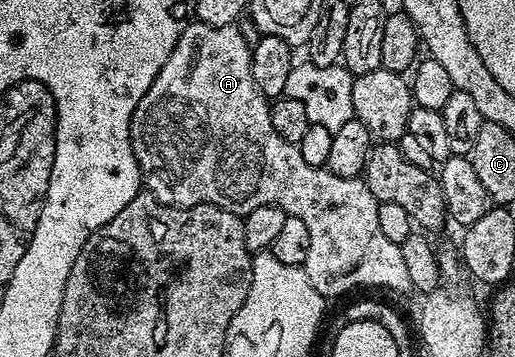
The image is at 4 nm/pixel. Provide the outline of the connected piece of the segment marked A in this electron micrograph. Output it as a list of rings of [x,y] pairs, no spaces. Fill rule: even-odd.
[[[194,19],[186,26],[186,30],[180,35],[180,39],[172,51],[172,55],[168,55],[168,63],[164,63],[164,67],[160,67],[160,75],[156,75],[152,87],[148,87],[144,99],[140,99],[140,103],[132,115],[130,142],[142,172],[143,186],[153,193],[154,198],[160,203],[176,205],[184,209],[205,203],[216,207],[224,207],[224,211],[245,215],[256,211],[256,207],[278,205],[286,212],[288,217],[304,219],[312,243],[308,250],[308,259],[304,268],[312,287],[316,287],[316,291],[323,299],[338,297],[341,293],[348,292],[349,289],[360,288],[361,285],[379,285],[380,288],[391,289],[394,293],[407,292],[410,289],[410,280],[404,263],[404,255],[400,255],[400,245],[392,243],[392,239],[388,239],[385,237],[384,231],[380,231],[380,219],[376,216],[379,202],[372,195],[372,191],[368,191],[365,180],[362,177],[341,177],[331,173],[325,167],[317,169],[308,163],[304,163],[304,155],[300,155],[298,147],[284,139],[280,139],[280,135],[276,135],[276,127],[272,127],[272,119],[270,118],[270,101],[256,87],[256,79],[252,79],[251,48],[251,42],[249,40],[246,42],[245,35],[234,25],[212,27],[208,23]]]

